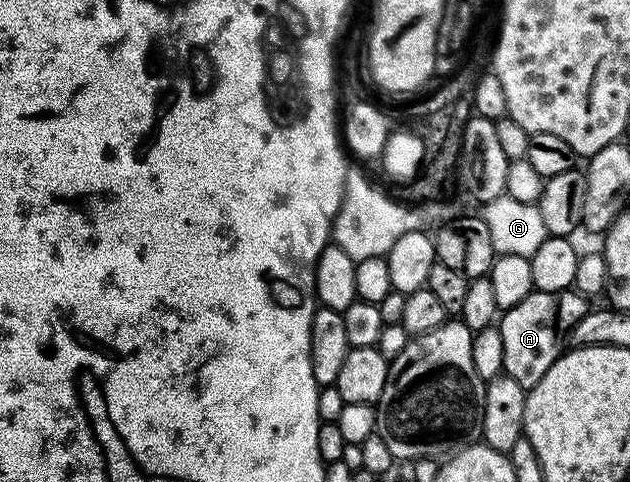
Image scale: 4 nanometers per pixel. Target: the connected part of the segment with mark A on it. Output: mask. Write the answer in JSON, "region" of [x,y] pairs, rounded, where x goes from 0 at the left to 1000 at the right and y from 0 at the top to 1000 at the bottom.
{"region":[[[902,600],[883,618],[873,604],[844,602],[843,610],[833,614],[821,633],[803,639],[797,647],[798,664],[789,670],[795,691],[795,724],[798,726],[798,770],[821,799],[833,807],[841,807],[865,782],[865,774],[887,743],[890,722],[887,722],[887,695],[881,689],[881,668],[887,662],[887,637],[895,647],[887,666],[900,678],[911,680],[913,668],[924,654],[932,651],[935,631],[919,612],[911,612],[911,602]]]}

